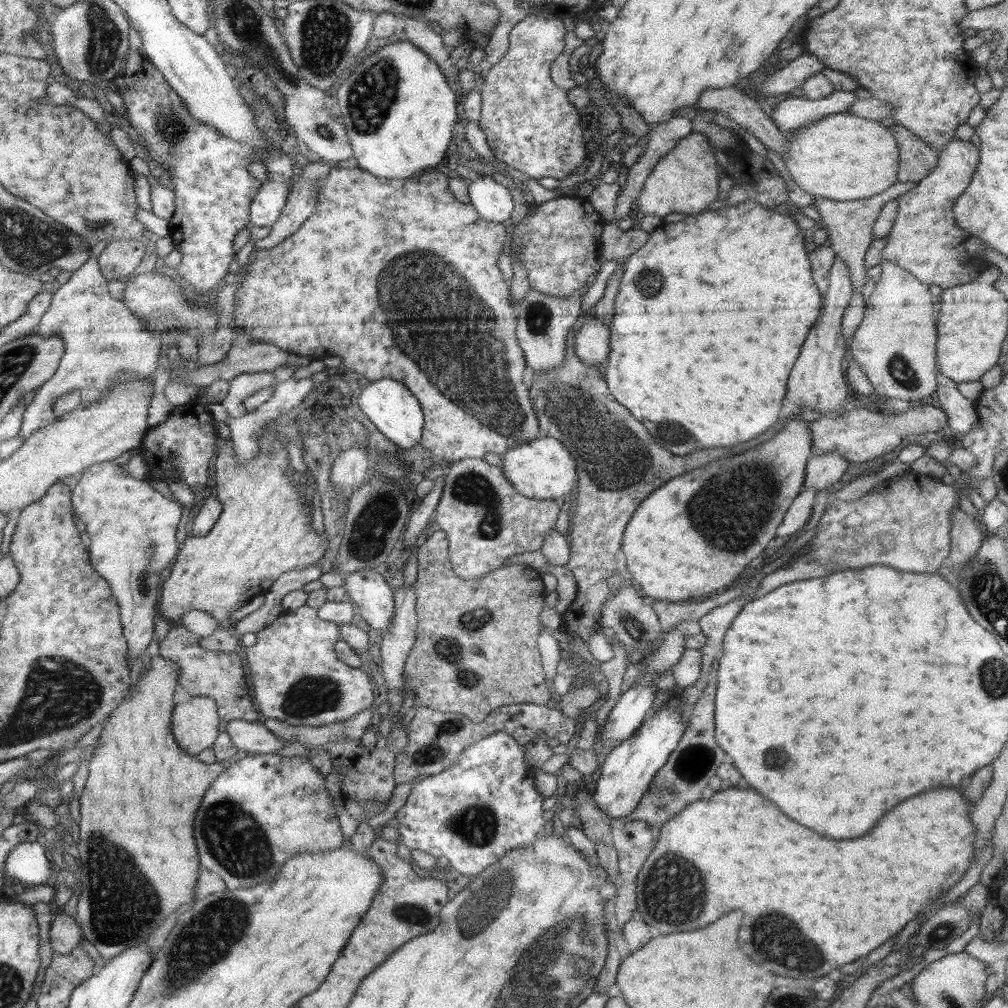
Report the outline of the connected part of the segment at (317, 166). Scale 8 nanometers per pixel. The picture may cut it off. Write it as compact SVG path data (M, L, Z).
M316 161L303 162L300 178L293 184L287 196L287 203L280 211L279 219L271 226L268 236L256 240L255 249L269 249L294 234L301 224L314 214L317 205L315 182L329 175L330 164Z

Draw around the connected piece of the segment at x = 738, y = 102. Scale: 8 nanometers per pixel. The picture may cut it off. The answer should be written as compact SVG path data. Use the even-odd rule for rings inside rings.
M707 88L702 91L698 104L701 108L719 112L749 130L762 144L776 154L787 150L787 140L775 122L764 113L753 95L736 89Z

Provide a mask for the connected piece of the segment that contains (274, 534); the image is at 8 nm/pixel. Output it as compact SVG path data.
M293 413L290 415L286 415L286 417L277 418L271 426L267 426L267 428L263 428L263 432L261 432L261 436L259 436L259 453L253 458L249 460L249 462L245 462L245 464L239 464L235 459L234 451L233 451L233 442L231 439L228 441L228 445L224 445L222 449L220 449L220 453L216 453L214 458L215 468L216 468L216 486L214 487L214 495L217 499L222 503L222 512L219 516L219 519L214 523L212 530L208 532L206 536L196 537L196 536L188 536L183 544L180 546L180 550L178 554L175 556L175 561L171 564L172 570L168 575L168 578L160 584L161 589L161 597L159 598L157 610L158 614L160 614L165 620L169 623L178 623L181 618L189 611L189 610L203 610L208 614L211 614L219 623L222 624L233 624L230 619L230 614L242 606L246 605L248 600L255 596L256 594L265 594L270 590L270 587L275 583L275 580L282 576L285 572L290 572L292 570L302 570L307 566L310 566L317 560L320 560L326 553L328 549L328 537L324 532L322 535L317 534L316 531L312 528L312 510L309 510L307 506L305 506L305 498L303 498L303 494L299 492L299 488L293 484L293 481L289 476L287 476L287 470L290 469L290 459L288 452L283 446L284 437L287 436L291 438L298 448L300 448L300 437L303 429L299 429L293 423L293 419L297 416L293 416Z

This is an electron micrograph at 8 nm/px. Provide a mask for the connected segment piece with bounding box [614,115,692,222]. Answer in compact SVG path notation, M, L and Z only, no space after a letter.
M674 115L671 120L654 127L648 141L643 144L643 154L628 169L626 184L617 198L614 222L628 217L632 204L639 198L645 180L658 161L670 152L680 139L686 138L690 133L692 133L692 122L683 116Z

